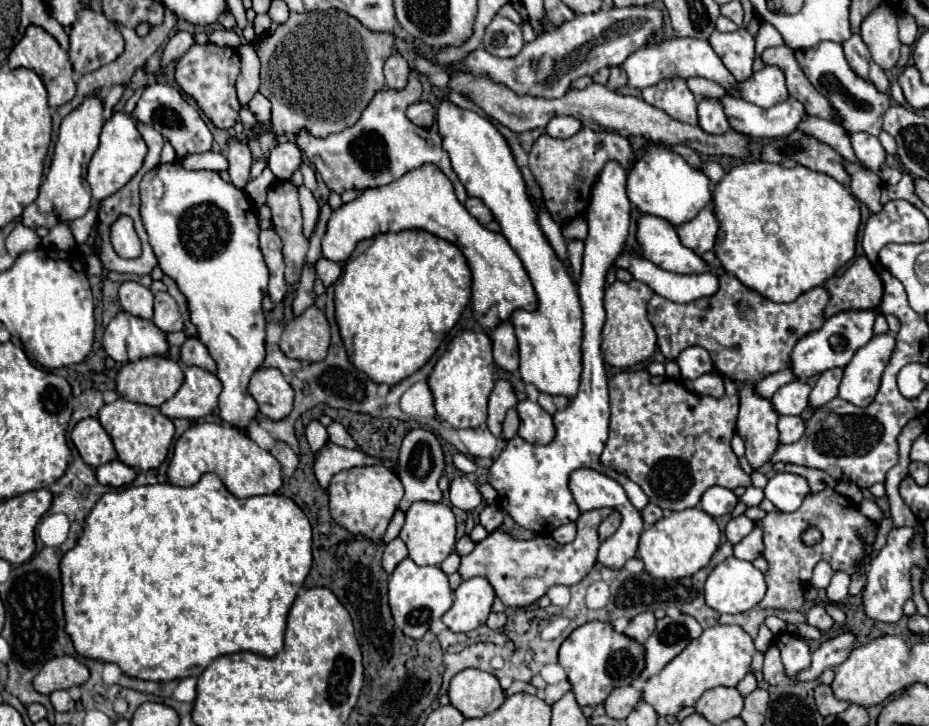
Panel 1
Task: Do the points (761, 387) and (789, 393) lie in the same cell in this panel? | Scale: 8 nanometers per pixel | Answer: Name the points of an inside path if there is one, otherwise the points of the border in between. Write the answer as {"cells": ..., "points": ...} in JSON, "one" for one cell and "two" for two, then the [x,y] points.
{"cells":"two","points":[[771,399],[771,397],[782,386],[784,386],[784,384],[789,384],[790,382],[793,382],[795,379],[797,379]]}

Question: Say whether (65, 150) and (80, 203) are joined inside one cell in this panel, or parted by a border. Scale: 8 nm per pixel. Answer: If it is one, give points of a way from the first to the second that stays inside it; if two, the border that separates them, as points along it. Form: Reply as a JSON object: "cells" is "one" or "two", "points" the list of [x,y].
{"cells":"one","points":[[72,181]]}

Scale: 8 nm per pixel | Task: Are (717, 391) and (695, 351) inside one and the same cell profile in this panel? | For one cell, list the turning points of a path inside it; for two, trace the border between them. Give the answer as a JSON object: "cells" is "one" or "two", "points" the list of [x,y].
{"cells":"two","points":[[681,379],[695,380],[696,378],[702,376],[702,374],[707,374],[708,372],[715,371]]}

